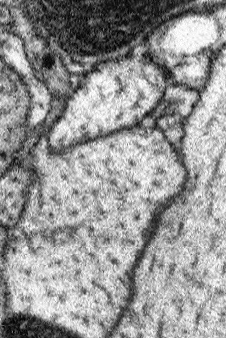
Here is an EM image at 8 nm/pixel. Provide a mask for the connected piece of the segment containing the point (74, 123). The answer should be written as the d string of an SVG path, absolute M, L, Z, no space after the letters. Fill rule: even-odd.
M141 41L129 54L89 67L81 75L80 85L72 89L65 101L63 114L47 133L51 151L63 151L121 128L137 125L155 109L169 84L169 71L147 55L147 41Z

